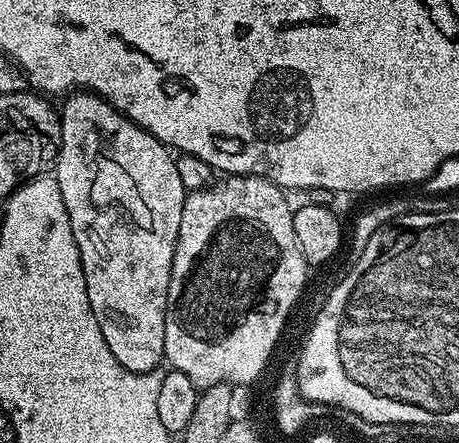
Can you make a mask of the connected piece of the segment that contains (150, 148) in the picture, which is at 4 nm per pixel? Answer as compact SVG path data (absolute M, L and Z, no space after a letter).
M75 91L61 105L61 147L59 158L55 161L53 178L61 187L61 199L65 199L65 211L69 215L69 227L73 231L73 239L81 255L81 267L85 271L85 287L89 291L89 307L93 307L93 315L97 319L97 327L101 327L101 335L105 335L105 343L109 343L109 351L113 351L113 359L125 367L125 371L134 373L153 373L164 364L163 355L165 339L165 311L167 310L167 292L169 279L173 271L173 255L177 247L177 239L181 231L181 211L185 207L187 189L181 183L181 175L177 175L177 163L172 150L162 145L151 133L146 133L141 126L133 123L123 113L119 113L103 97L90 91Z

